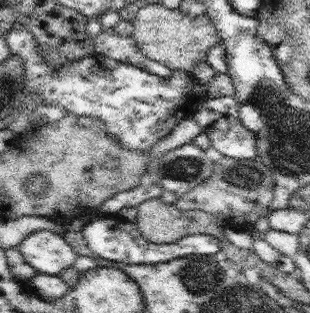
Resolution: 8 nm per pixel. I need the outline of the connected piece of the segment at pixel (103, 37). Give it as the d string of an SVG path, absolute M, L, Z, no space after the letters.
M103 28L95 37L94 45L95 53L102 53L104 57L138 66L160 77L169 78L172 75L172 70L167 65L144 57L132 35L124 37L119 35L114 28Z

